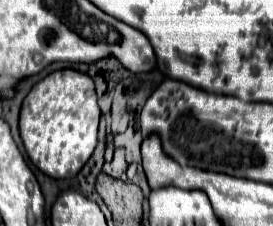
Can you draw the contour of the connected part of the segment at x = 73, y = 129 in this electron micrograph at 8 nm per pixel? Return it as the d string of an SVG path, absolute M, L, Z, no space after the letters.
M65 68L45 76L23 100L19 120L21 138L31 162L51 178L77 176L97 146L99 116L95 84L87 74Z

